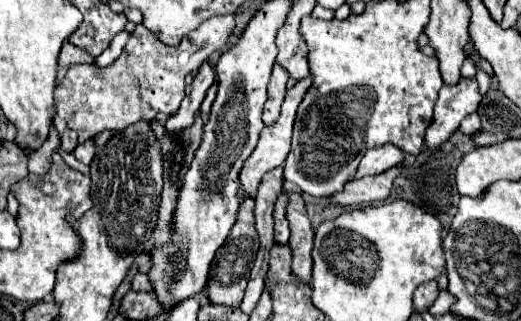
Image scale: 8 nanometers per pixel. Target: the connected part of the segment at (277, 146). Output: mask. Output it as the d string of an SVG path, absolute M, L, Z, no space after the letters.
M307 75L303 81L297 81L291 89L287 89L285 101L283 101L283 107L281 107L281 117L279 117L271 127L263 127L263 133L261 133L261 137L259 137L259 143L257 143L255 151L251 153L251 157L245 161L245 165L243 165L243 169L241 169L241 189L243 189L245 195L255 197L257 185L259 185L261 177L263 177L267 171L271 171L271 169L285 165L285 159L287 159L287 153L289 153L289 145L291 145L293 119L295 119L297 107L299 107L299 103L303 101L303 95L307 93L309 87L311 87L311 75Z

